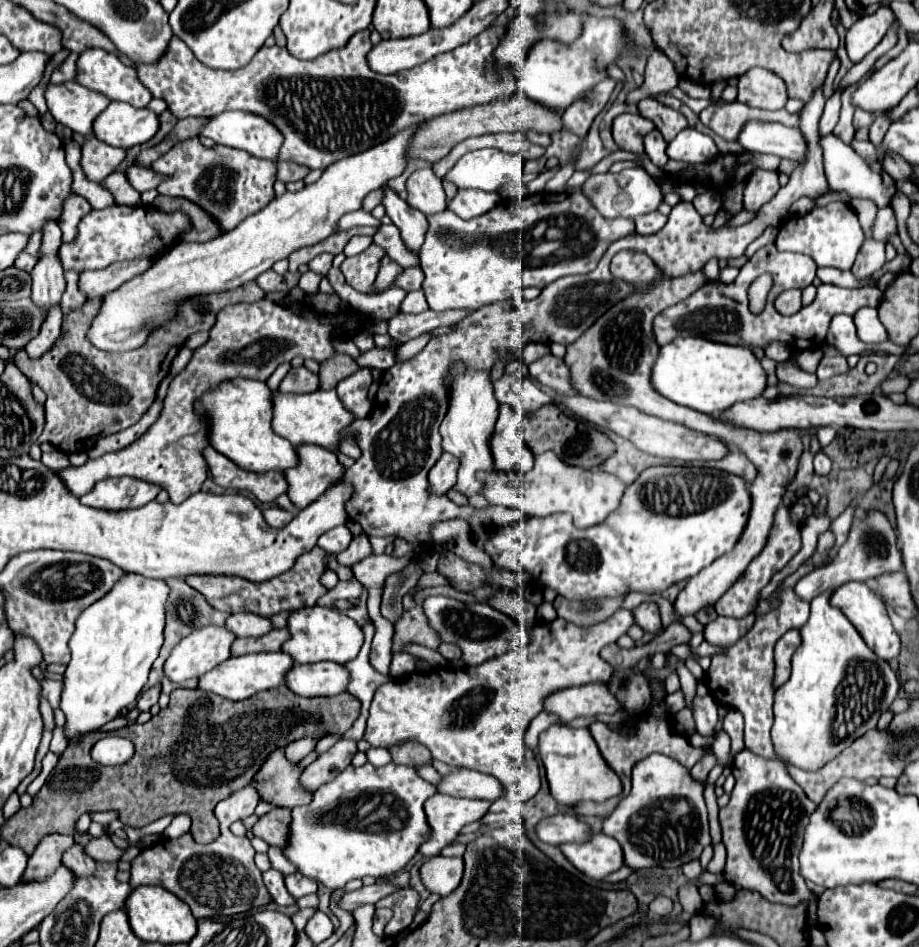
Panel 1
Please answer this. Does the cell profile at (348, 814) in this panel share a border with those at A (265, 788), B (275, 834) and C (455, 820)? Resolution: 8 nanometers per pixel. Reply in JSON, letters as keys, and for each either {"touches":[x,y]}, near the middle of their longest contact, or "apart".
{"A":{"touches":[306,804]},"B":{"touches":[289,829]},"C":{"touches":[427,821]}}

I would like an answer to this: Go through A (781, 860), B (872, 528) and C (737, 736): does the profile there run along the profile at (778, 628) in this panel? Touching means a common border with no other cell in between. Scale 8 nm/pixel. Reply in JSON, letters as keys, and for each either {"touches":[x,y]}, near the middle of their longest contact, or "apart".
{"A":{"touches":[758,754]},"B":{"touches":[798,596]},"C":{"touches":[744,722]}}

